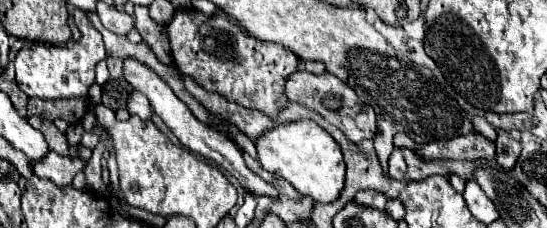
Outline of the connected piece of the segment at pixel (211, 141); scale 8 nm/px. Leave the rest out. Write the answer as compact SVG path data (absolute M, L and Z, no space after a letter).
M125 58L125 62L123 62L123 76L125 76L125 80L127 80L135 90L139 90L141 94L145 94L145 96L149 98L149 102L151 102L153 110L157 112L157 116L171 128L171 132L179 138L179 142L181 142L185 148L189 148L191 152L201 154L201 156L213 160L215 164L223 166L223 168L225 168L227 172L231 172L231 174L239 180L239 184L241 184L245 190L249 190L253 196L261 196L261 194L277 196L277 190L275 190L273 186L269 186L269 182L265 182L263 178L259 178L257 174L253 174L253 172L245 166L245 160L243 160L241 152L237 150L237 146L235 146L225 134L221 134L221 132L217 132L217 130L205 126L203 122L199 122L199 120L191 114L191 110L173 94L173 90L171 90L151 68L147 68L143 62L139 62L139 60L135 60L135 58Z

